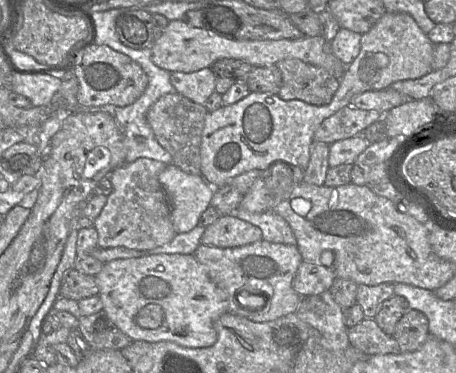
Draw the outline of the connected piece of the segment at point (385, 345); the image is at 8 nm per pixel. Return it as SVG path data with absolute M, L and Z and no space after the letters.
M364 318L359 324L348 328L348 339L351 346L366 356L401 353L394 337L387 335L373 318Z

